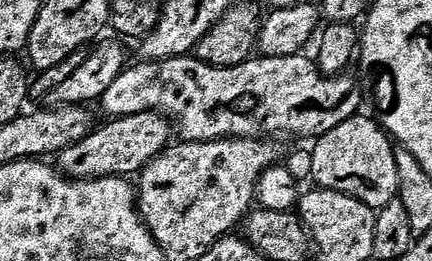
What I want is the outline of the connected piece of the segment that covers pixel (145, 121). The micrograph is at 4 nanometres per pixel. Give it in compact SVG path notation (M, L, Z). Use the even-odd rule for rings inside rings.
M142 112L134 116L120 116L105 121L107 124L95 127L83 140L76 142L70 148L60 153L60 168L65 175L80 180L92 180L102 176L116 176L119 178L133 177L133 172L141 173L171 143L171 121L157 112Z

